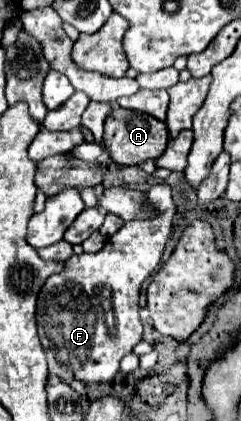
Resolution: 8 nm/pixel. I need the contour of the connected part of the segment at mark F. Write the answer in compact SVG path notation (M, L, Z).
M153 185L147 197L149 203L161 211L159 217L125 223L113 237L107 239L99 253L73 255L61 273L51 275L45 281L39 293L37 329L47 353L49 373L63 377L67 383L113 381L119 371L121 357L141 341L141 283L159 265L175 215L169 185Z

